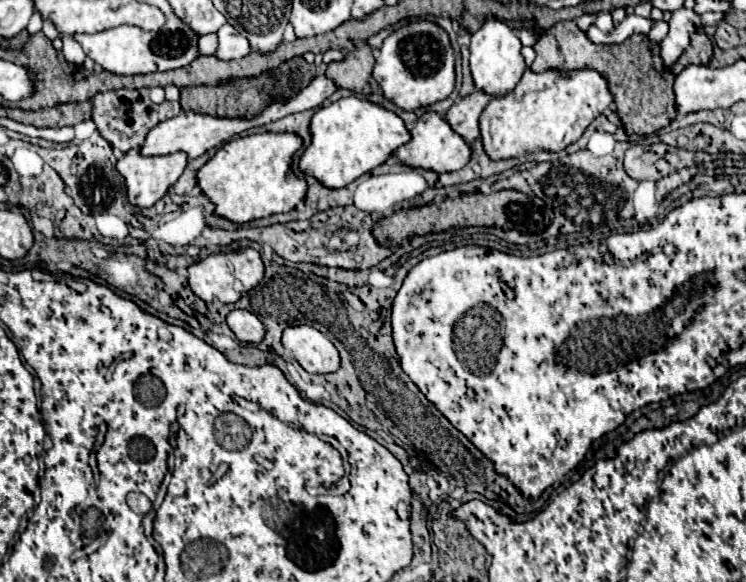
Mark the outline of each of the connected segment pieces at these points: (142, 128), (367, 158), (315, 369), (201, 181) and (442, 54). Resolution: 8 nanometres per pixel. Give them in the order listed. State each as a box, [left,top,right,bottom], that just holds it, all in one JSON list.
[[92,88,182,152],[298,96,410,188],[284,326,340,374],[196,134,306,224],[374,20,454,110]]

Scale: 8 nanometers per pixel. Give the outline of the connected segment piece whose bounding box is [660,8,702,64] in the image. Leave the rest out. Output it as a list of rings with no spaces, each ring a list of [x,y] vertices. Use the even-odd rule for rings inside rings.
[[[688,8],[676,10],[670,18],[670,32],[660,42],[660,52],[662,52],[664,64],[676,64],[680,54],[690,44],[690,34],[700,28],[702,28],[700,14],[696,14],[694,10],[688,10]]]

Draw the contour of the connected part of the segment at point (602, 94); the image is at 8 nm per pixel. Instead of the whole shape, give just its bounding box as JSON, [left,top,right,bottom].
[480,68,614,160]

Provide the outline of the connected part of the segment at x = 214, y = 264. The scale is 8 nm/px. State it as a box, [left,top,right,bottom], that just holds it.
[188,248,264,304]

